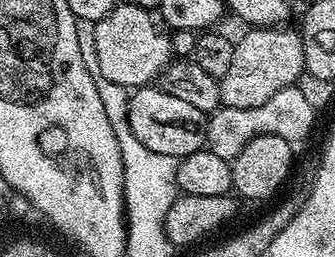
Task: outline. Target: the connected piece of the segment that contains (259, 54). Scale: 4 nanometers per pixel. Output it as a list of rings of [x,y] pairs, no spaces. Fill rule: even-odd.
[[[275,27],[273,29],[245,30],[242,38],[237,38],[232,55],[232,64],[223,75],[218,86],[220,99],[225,107],[260,107],[260,103],[272,99],[276,91],[289,85],[298,85],[306,73],[302,34],[297,28]]]

